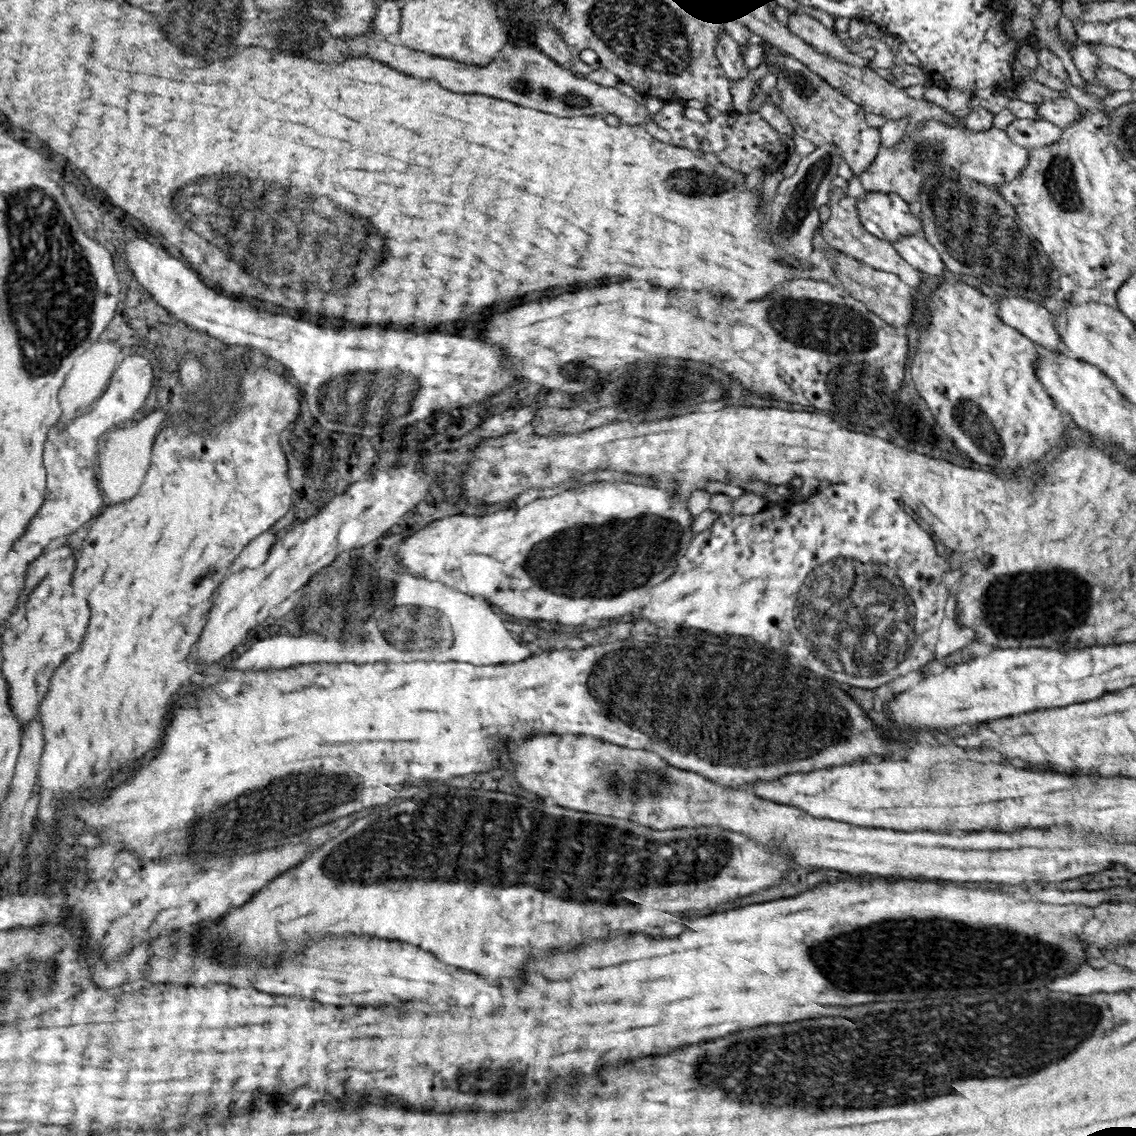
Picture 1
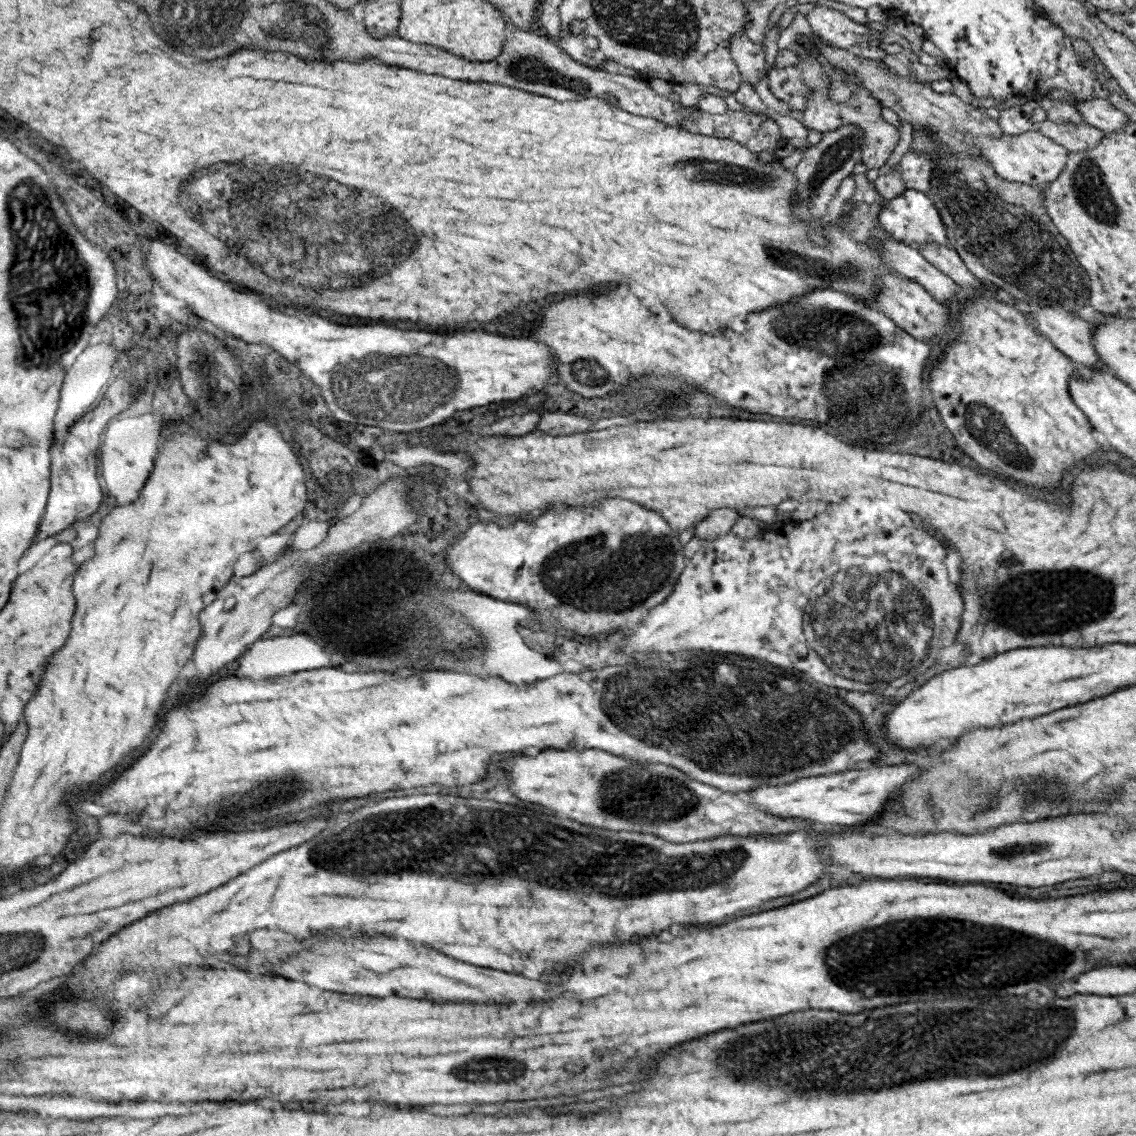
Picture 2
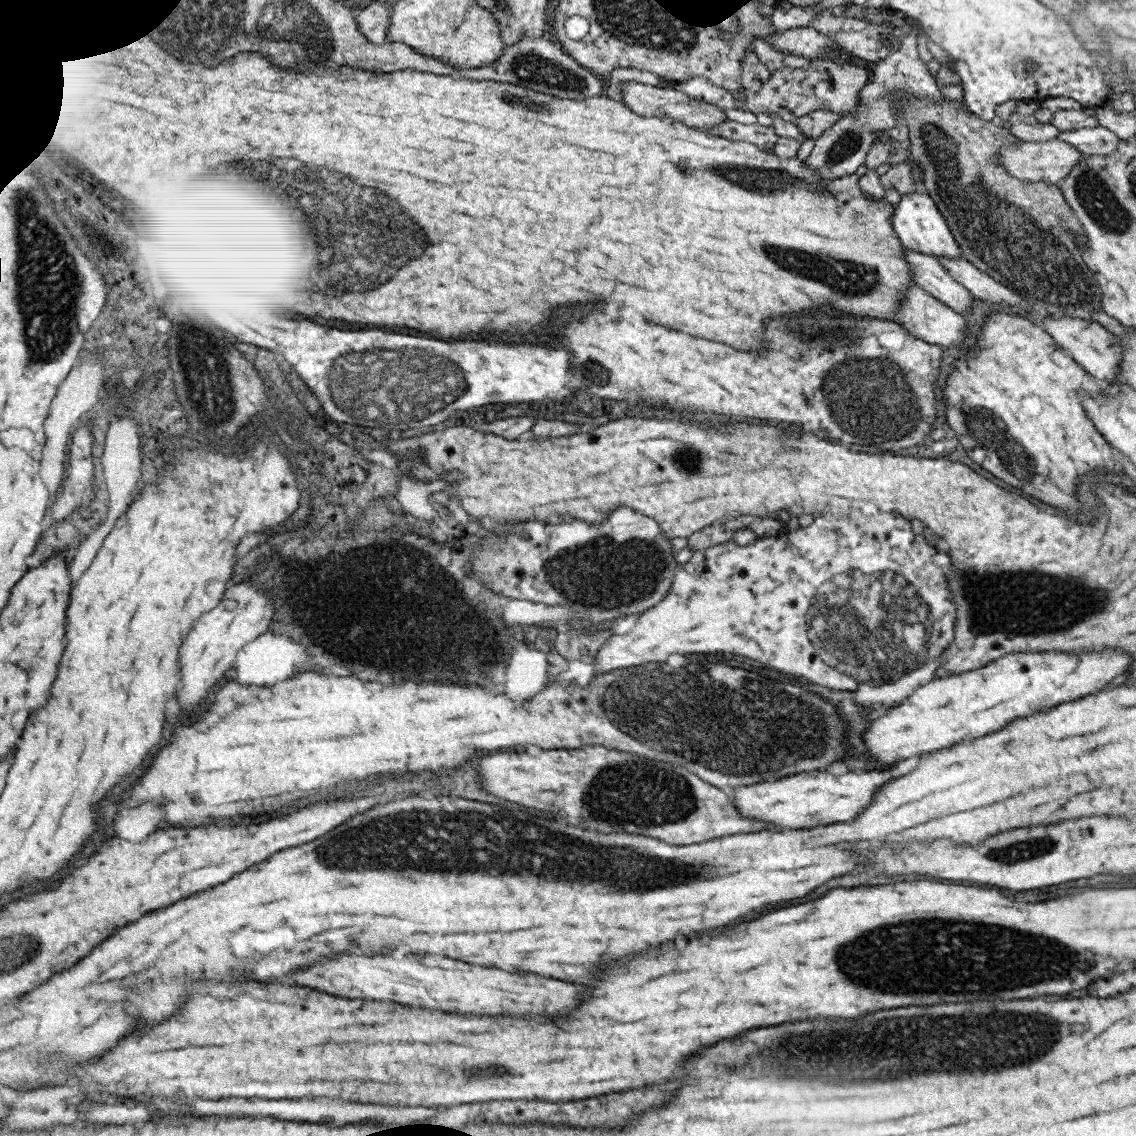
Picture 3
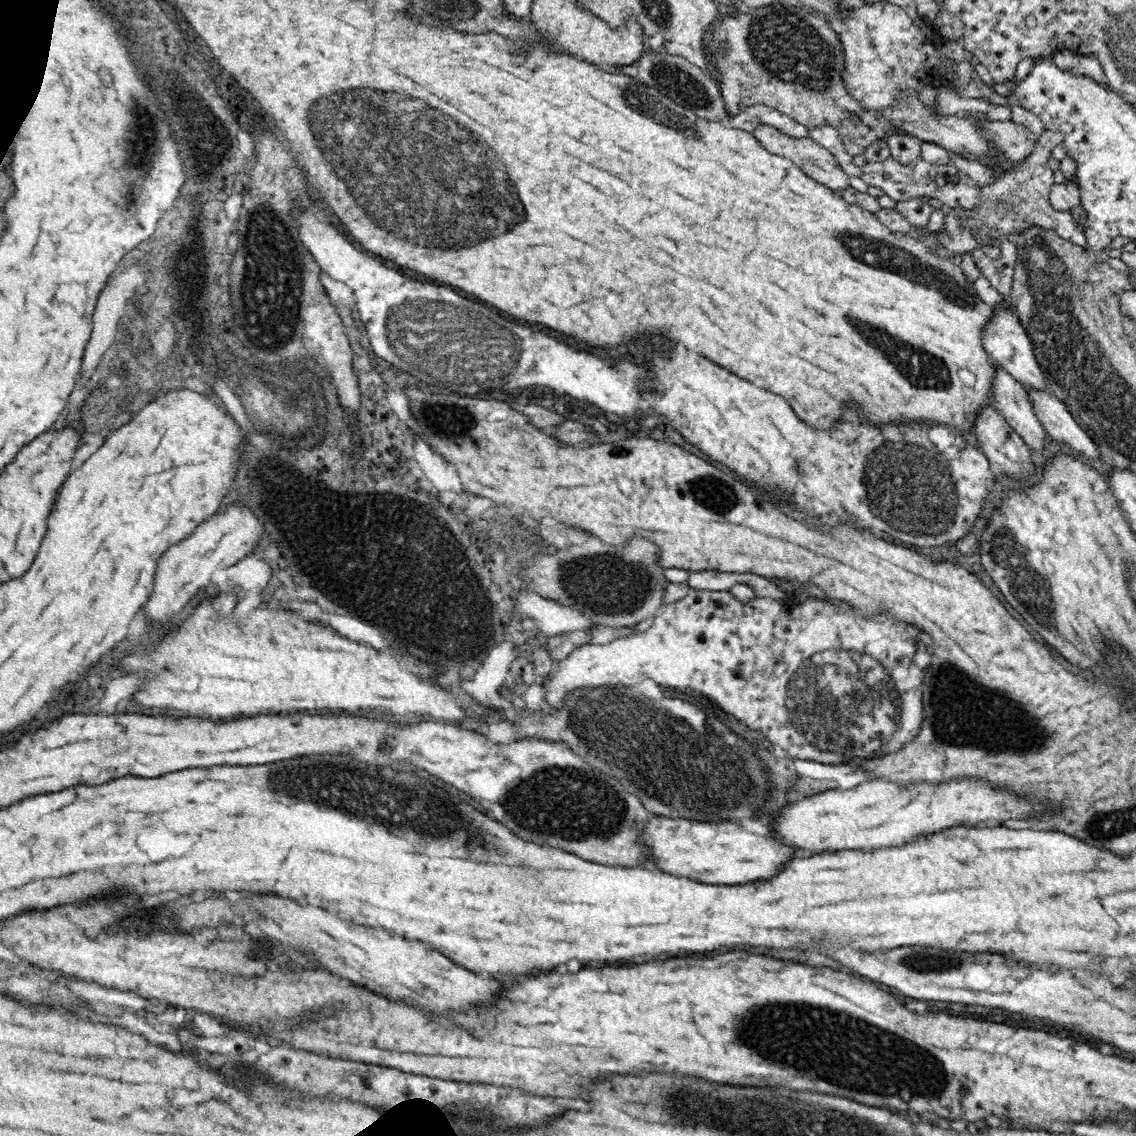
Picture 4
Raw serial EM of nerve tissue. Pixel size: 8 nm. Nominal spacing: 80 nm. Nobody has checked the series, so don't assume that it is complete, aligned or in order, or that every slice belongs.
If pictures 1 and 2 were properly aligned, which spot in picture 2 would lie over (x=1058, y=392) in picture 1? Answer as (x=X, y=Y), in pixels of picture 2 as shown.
(x=1078, y=395)

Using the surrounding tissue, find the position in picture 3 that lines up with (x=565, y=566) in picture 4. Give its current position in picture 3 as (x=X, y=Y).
(x=565, y=567)

